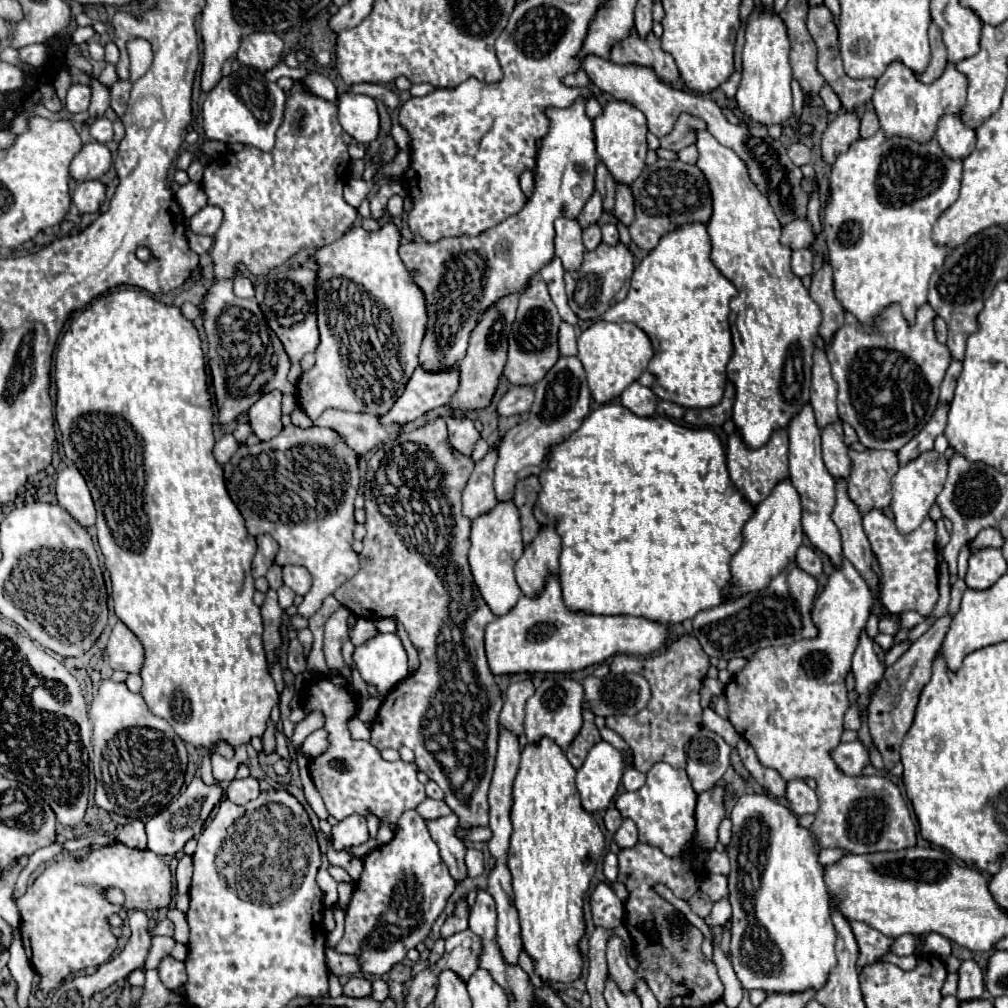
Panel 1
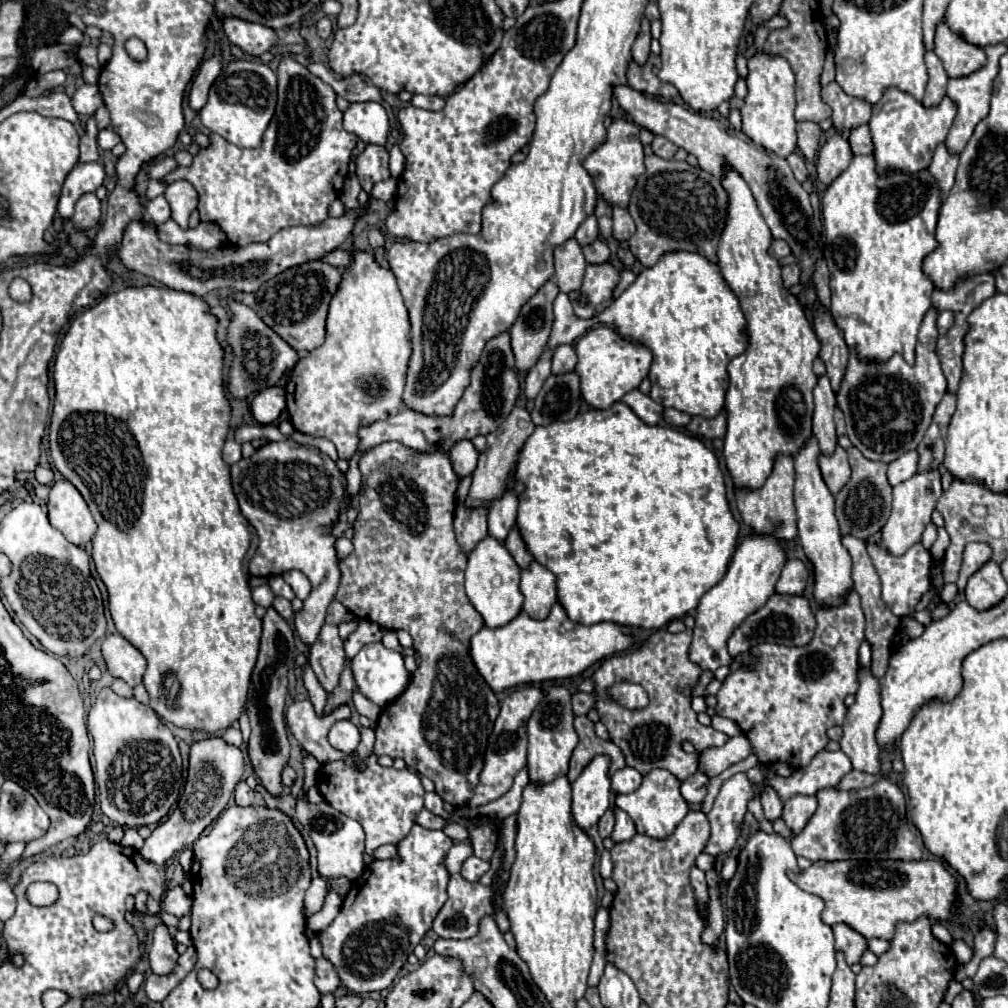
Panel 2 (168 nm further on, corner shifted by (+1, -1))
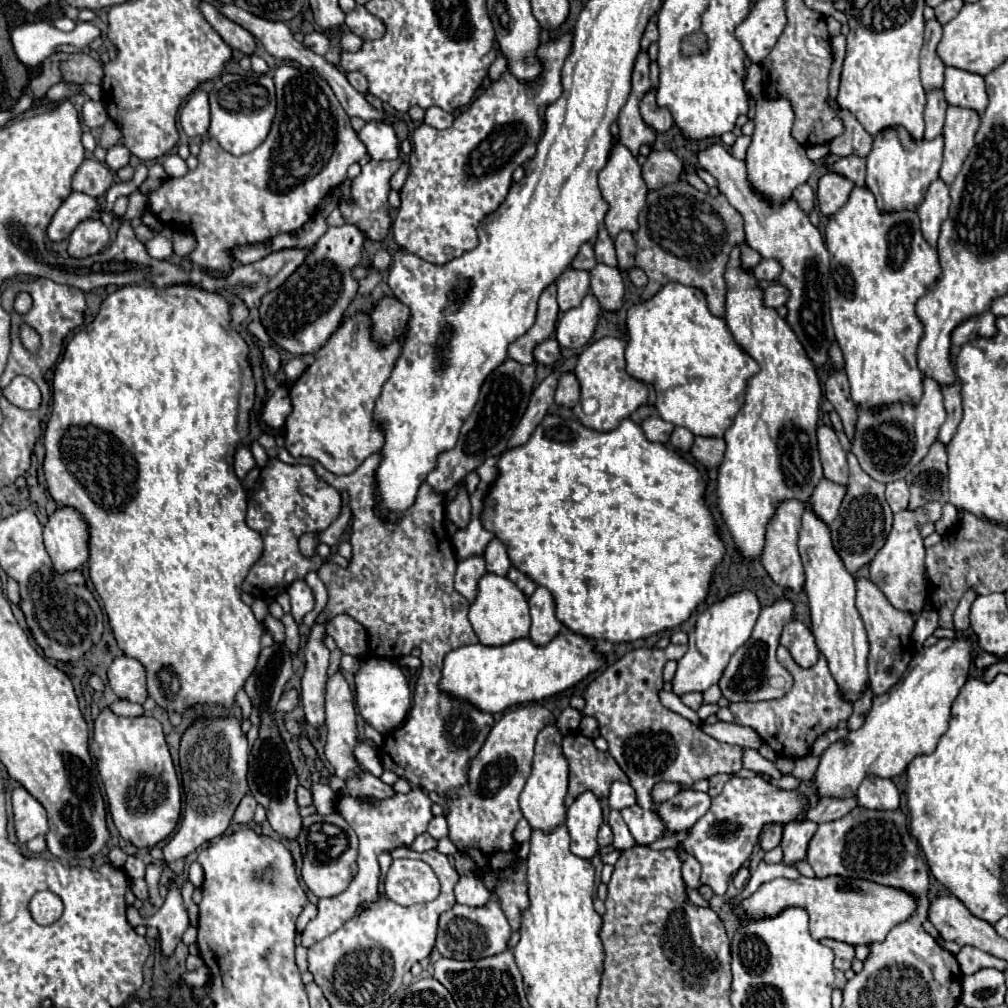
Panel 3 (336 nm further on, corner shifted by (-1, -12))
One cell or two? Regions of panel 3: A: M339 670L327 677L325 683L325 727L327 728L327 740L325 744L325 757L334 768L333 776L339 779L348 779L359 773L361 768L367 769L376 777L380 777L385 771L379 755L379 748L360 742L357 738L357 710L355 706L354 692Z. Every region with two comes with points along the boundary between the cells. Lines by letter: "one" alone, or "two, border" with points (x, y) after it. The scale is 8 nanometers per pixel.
A: two, border (359, 741), (353, 747), (352, 756), (361, 767)

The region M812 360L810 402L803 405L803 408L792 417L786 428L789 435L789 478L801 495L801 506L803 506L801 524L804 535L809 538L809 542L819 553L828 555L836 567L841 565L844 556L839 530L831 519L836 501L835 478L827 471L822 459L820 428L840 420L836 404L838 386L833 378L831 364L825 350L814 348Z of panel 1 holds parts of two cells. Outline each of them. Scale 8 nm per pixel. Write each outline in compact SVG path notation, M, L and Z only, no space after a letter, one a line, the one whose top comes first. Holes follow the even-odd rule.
M814 348L812 360L810 402L817 426L823 428L831 422L840 420L836 404L838 386L833 378L831 364L825 350Z
M811 402L803 405L799 413L792 417L786 429L789 435L789 478L801 495L803 506L801 524L804 535L819 553L828 555L835 567L839 566L844 559L842 542L839 530L831 519L836 501L835 478L827 471L822 459L821 431L817 426Z

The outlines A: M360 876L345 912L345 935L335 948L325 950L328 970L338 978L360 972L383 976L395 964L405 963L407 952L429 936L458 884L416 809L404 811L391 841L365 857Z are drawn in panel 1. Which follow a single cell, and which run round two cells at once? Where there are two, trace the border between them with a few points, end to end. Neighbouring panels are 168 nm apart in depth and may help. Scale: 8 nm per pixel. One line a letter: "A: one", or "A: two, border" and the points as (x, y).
A: two, border (333, 948), (340, 952), (355, 953), (360, 959), (360, 969), (362, 971)

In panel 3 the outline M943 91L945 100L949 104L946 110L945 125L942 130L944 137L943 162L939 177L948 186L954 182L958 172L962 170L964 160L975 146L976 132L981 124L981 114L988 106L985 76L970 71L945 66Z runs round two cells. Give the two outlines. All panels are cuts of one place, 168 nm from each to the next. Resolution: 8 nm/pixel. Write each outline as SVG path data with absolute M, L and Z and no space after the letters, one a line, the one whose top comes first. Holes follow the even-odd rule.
M945 66L943 91L949 105L974 109L983 114L988 106L985 76Z
M948 105L945 125L942 130L944 137L943 162L939 177L948 186L954 182L958 172L962 170L964 160L975 146L976 132L981 124L981 114L974 109Z

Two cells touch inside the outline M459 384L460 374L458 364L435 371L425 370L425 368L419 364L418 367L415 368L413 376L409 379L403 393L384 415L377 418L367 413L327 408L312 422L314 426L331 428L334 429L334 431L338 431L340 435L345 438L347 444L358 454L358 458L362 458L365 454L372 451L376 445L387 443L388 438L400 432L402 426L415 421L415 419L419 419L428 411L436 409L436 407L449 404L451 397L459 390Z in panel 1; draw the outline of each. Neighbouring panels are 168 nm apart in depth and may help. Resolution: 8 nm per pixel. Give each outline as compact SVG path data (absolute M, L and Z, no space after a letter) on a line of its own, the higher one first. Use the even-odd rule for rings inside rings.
M458 364L450 365L445 369L440 370L425 370L422 365L418 365L413 372L413 376L409 379L405 390L398 397L397 401L388 409L387 413L378 417L381 425L399 424L405 426L415 419L419 419L428 411L449 404L451 397L457 393L460 384L460 374Z
M327 408L313 421L317 427L338 431L347 444L362 458L376 447L387 443L388 438L402 429L399 424L381 425L377 417L367 413L343 411Z

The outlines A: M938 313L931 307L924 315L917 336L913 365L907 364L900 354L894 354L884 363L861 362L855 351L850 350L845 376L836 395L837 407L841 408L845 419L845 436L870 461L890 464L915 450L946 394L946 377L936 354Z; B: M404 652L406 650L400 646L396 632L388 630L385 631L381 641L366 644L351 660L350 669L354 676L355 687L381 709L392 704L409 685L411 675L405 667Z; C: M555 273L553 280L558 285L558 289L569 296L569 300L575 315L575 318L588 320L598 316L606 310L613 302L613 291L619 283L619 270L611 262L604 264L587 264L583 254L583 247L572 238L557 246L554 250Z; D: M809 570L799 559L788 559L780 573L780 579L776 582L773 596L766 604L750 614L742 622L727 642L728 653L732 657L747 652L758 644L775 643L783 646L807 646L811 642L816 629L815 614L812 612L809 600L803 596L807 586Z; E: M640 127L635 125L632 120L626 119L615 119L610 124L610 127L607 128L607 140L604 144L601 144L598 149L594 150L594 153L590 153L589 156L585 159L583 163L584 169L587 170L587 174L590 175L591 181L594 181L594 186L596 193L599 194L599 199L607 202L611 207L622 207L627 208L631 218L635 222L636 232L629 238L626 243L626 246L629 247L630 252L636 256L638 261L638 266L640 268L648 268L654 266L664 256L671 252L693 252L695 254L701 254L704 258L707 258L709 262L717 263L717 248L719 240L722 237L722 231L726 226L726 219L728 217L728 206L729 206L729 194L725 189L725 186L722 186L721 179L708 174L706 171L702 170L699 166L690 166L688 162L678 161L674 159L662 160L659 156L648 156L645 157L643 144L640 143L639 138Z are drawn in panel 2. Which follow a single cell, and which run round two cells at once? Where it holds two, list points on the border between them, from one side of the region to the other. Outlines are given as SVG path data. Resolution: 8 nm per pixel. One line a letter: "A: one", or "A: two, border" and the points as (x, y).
A: one
B: two, border (381, 640), (387, 647), (403, 653)
C: two, border (587, 264), (580, 287), (567, 294)
D: two, border (774, 593), (780, 595), (802, 595)
E: two, border (645, 157), (644, 170), (637, 179), (627, 207)

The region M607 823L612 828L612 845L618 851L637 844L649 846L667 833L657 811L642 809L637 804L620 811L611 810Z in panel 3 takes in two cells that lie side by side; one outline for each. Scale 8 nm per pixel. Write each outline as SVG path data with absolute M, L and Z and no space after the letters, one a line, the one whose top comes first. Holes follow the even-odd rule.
M635 804L620 810L620 814L637 844L649 846L667 833L657 811L648 811Z
M611 810L608 815L607 823L612 828L612 845L614 845L613 847L615 849L622 851L637 845L636 839L634 839L634 836L630 833L630 830L628 830L620 811Z

